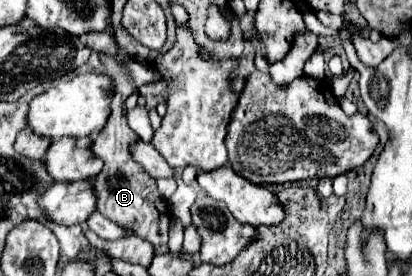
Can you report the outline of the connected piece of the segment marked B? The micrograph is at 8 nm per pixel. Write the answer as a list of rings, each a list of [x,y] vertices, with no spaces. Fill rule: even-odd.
[[[123,48],[119,50],[117,56],[113,56],[113,58],[101,56],[101,60],[107,70],[105,74],[109,74],[109,78],[113,78],[113,100],[111,100],[109,122],[105,124],[105,128],[99,132],[99,136],[93,140],[93,146],[91,146],[91,150],[105,162],[101,174],[97,174],[93,178],[95,194],[99,198],[97,210],[101,214],[105,214],[109,220],[117,222],[119,226],[129,228],[135,236],[151,242],[155,246],[155,254],[163,254],[163,252],[167,252],[167,232],[169,232],[171,216],[167,216],[167,204],[165,204],[165,200],[161,200],[155,178],[151,178],[145,172],[145,168],[133,160],[133,154],[129,148],[131,148],[131,144],[135,144],[139,140],[139,136],[129,128],[127,116],[125,116],[127,114],[125,100],[135,92],[137,86],[159,80],[159,74],[151,72],[143,64],[131,60]],[[121,62],[127,66],[129,72],[121,70],[121,66],[119,66]]]

